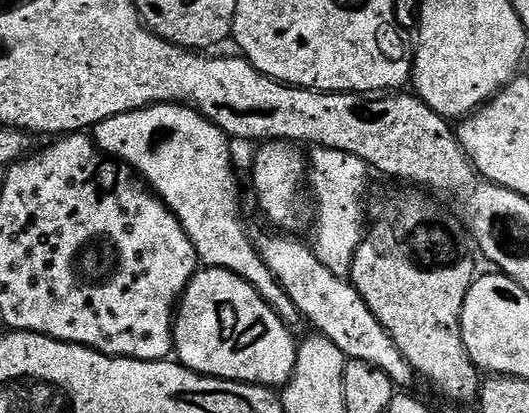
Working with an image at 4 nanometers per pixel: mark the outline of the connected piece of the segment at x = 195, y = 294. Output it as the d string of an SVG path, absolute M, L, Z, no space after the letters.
M196 269L173 315L173 354L188 370L209 378L282 388L295 367L297 338L241 276L228 270Z

